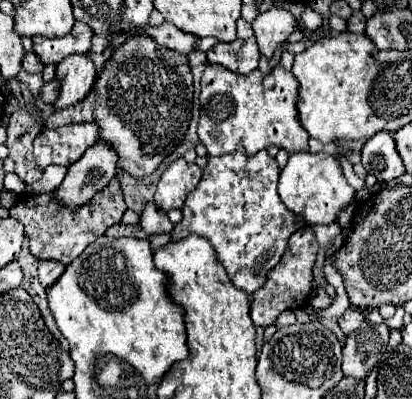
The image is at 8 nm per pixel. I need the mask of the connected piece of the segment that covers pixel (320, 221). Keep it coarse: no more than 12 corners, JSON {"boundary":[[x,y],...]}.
{"boundary":[[292,153],[284,205],[310,227],[334,223],[354,189],[328,153]]}

